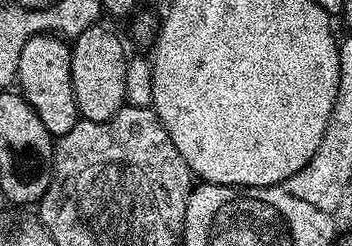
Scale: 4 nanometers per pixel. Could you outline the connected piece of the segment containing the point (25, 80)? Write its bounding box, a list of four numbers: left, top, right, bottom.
[17,33,80,138]

